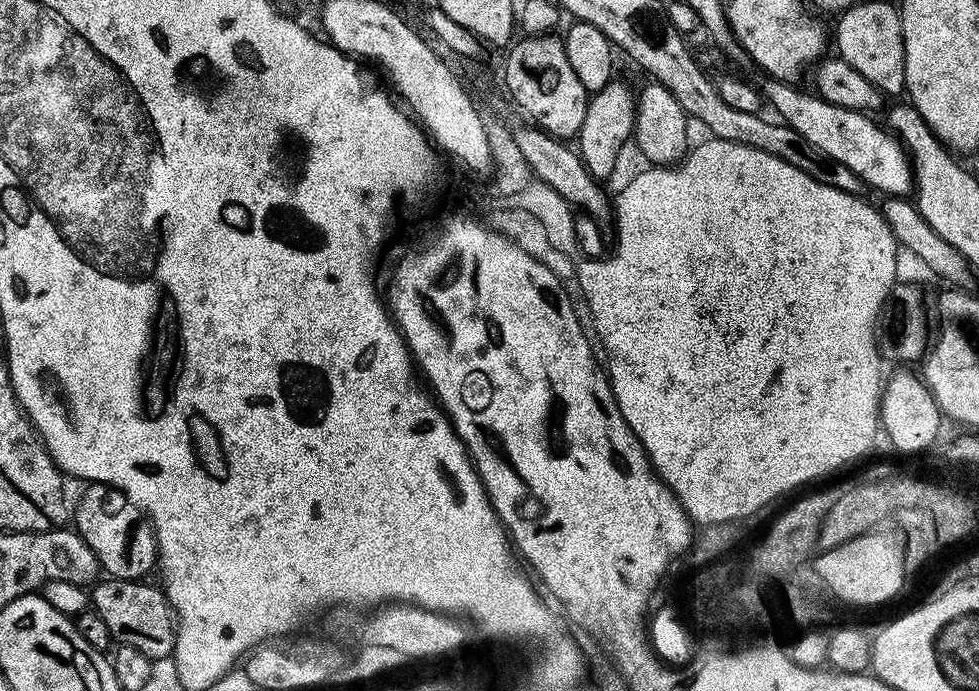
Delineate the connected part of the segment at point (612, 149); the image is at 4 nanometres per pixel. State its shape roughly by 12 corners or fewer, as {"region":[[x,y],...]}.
{"region":[[614,78],[588,101],[578,151],[601,182],[636,126],[635,91]]}

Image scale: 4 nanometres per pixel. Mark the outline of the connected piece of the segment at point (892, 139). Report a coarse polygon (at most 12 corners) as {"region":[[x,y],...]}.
{"region":[[765,77],[761,95],[869,188],[914,186],[899,140],[867,113]]}

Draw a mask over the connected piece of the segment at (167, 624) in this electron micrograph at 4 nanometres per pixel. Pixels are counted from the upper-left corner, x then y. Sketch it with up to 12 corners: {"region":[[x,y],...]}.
{"region":[[101,579],[90,604],[117,645],[173,655],[178,621],[144,580]]}

